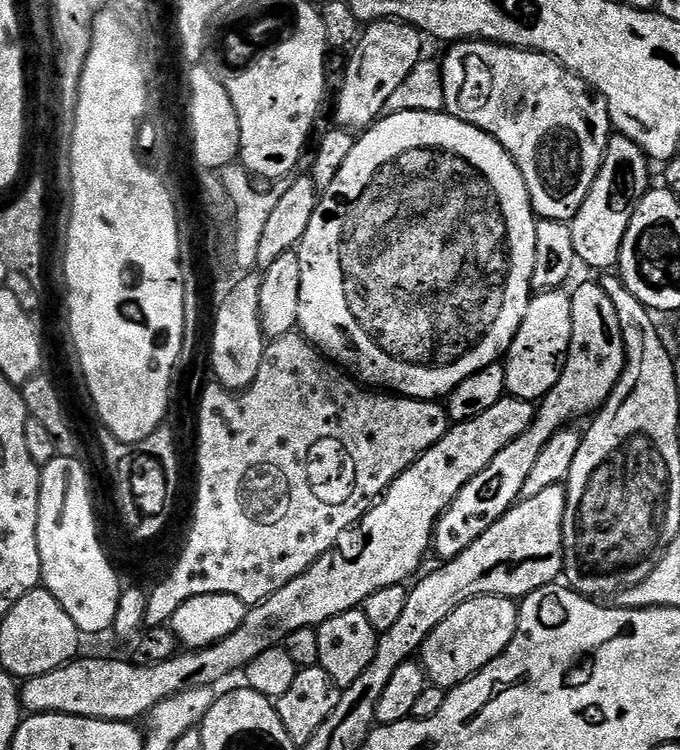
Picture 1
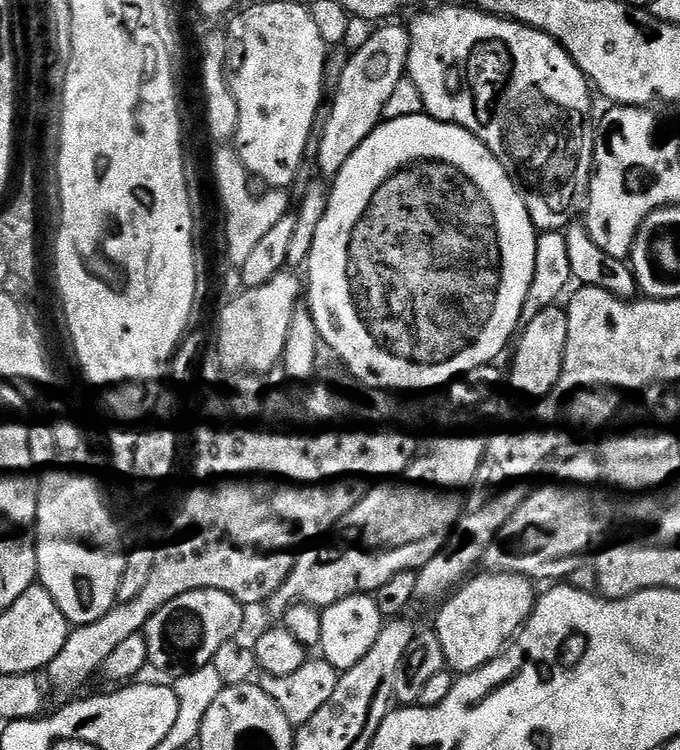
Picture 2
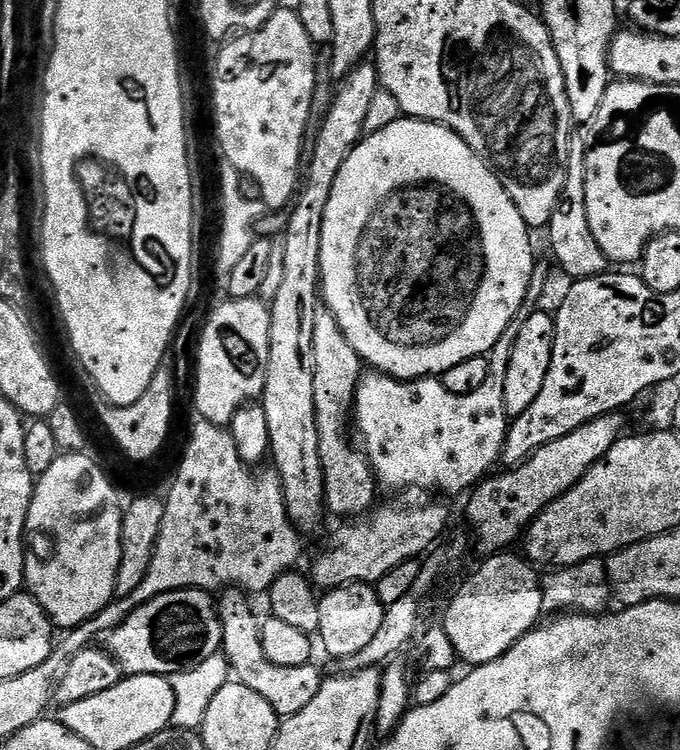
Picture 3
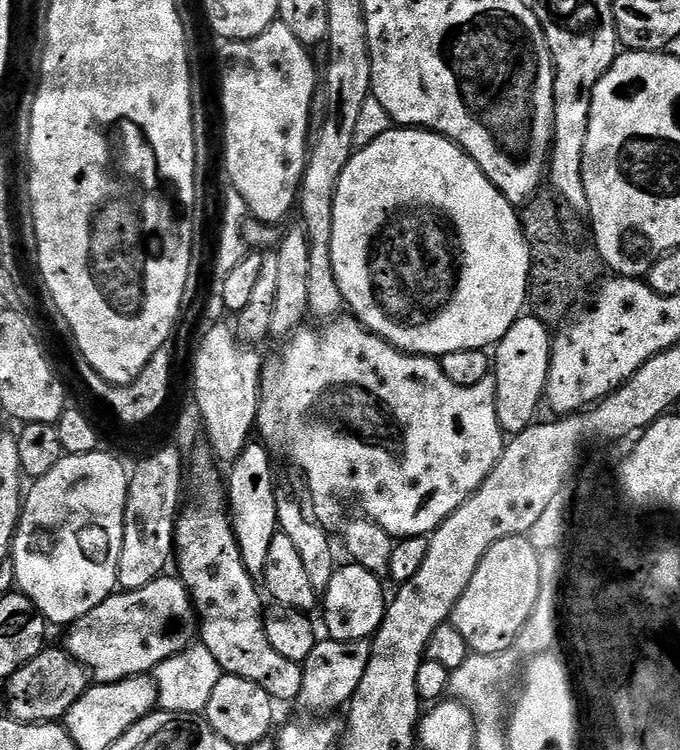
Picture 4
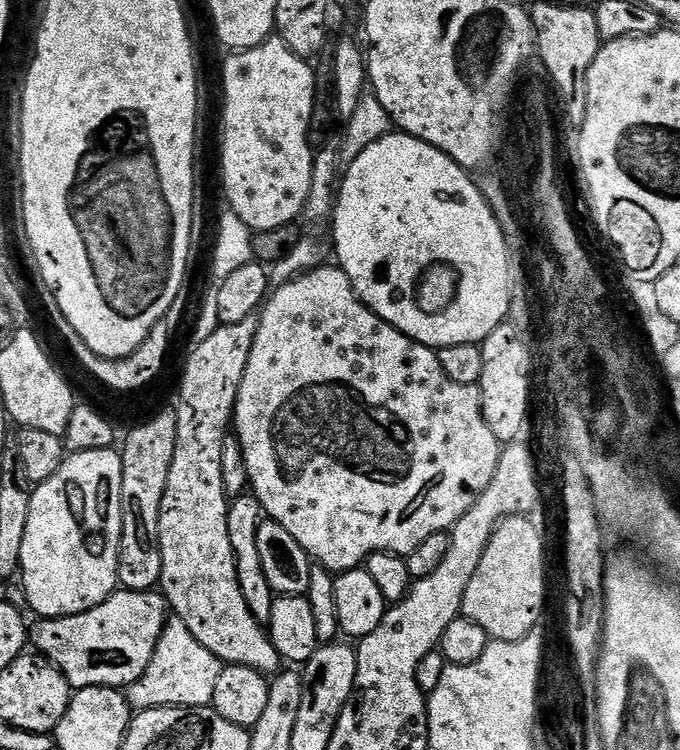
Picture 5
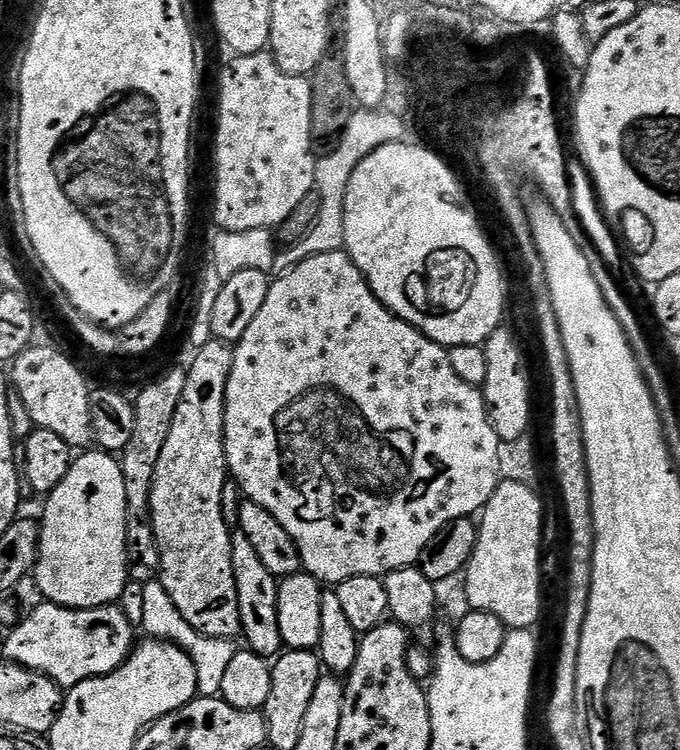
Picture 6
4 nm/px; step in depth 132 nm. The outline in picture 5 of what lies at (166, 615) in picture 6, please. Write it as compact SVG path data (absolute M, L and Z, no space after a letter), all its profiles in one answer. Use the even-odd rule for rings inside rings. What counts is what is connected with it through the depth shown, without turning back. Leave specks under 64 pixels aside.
M171 617L160 635L150 666L142 678L126 689L128 705L136 712L162 707L209 707L223 667L223 661L202 646L181 619Z

